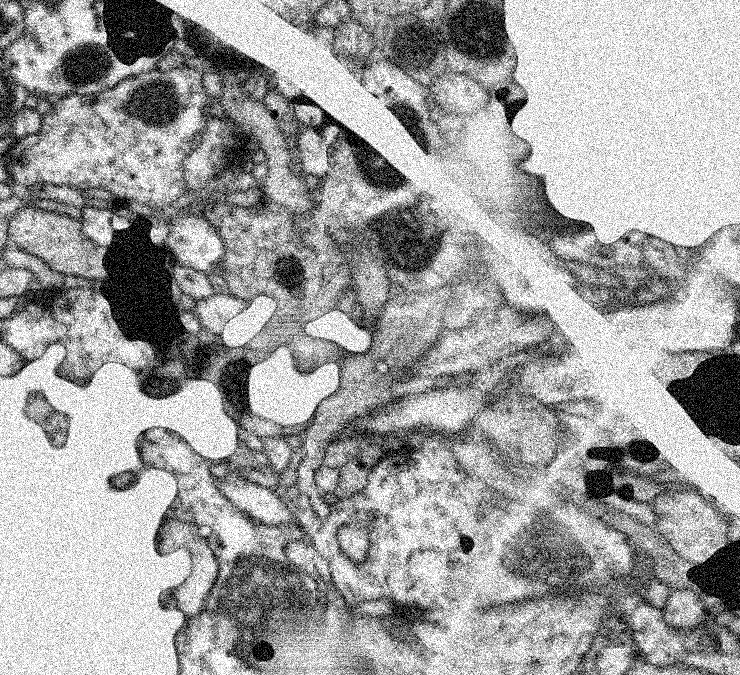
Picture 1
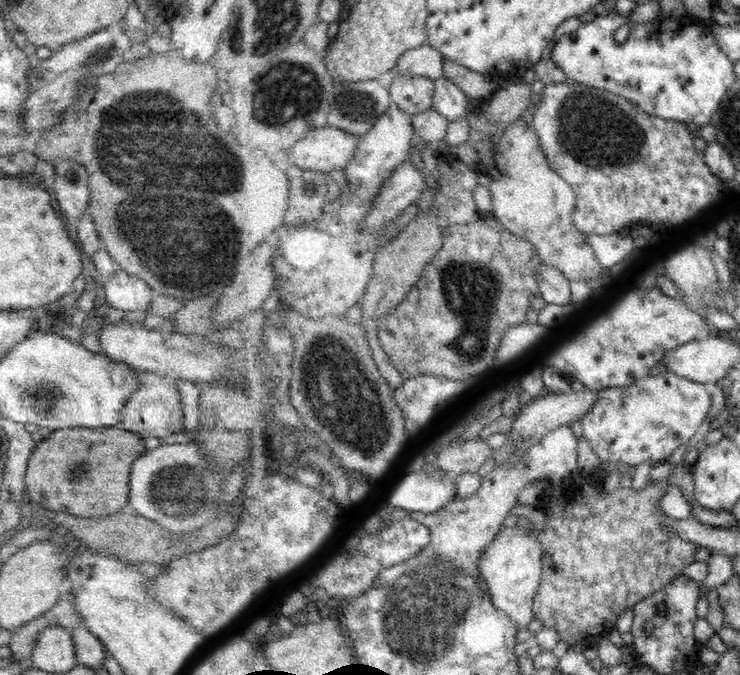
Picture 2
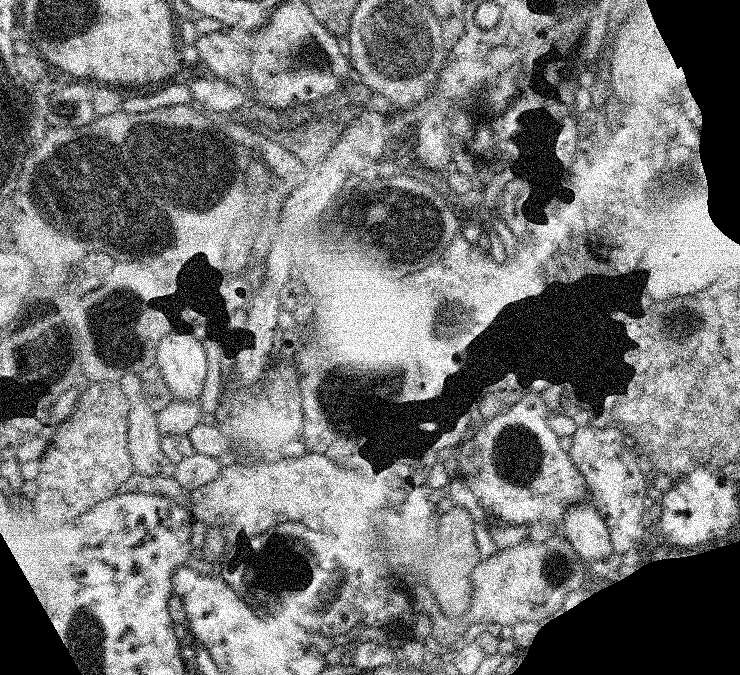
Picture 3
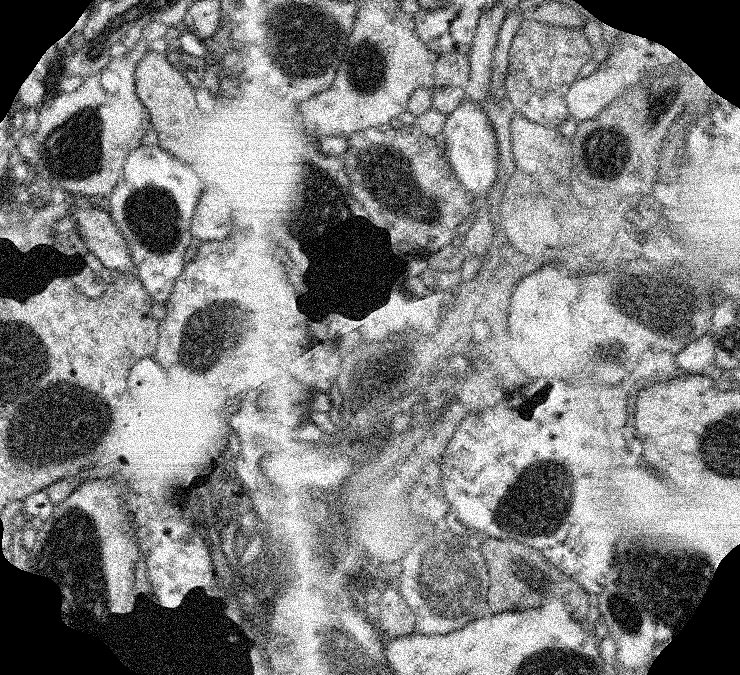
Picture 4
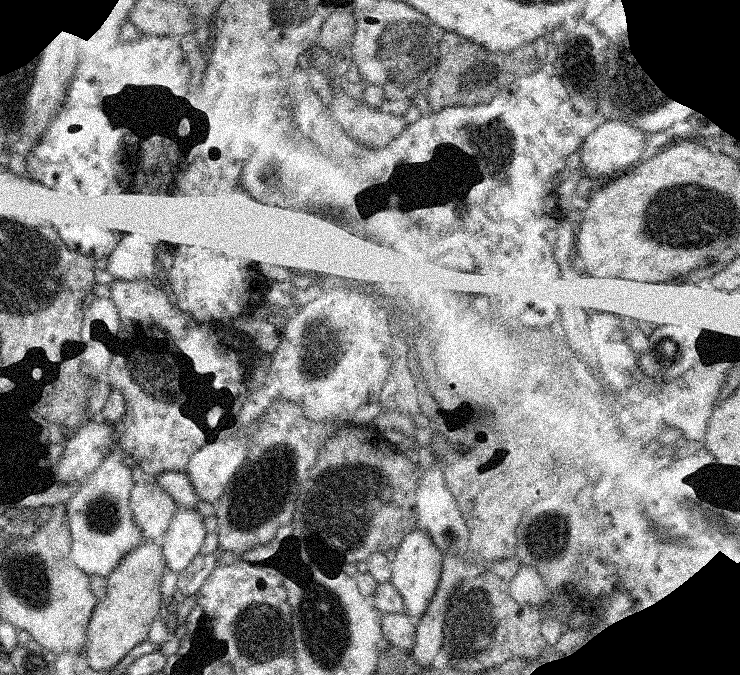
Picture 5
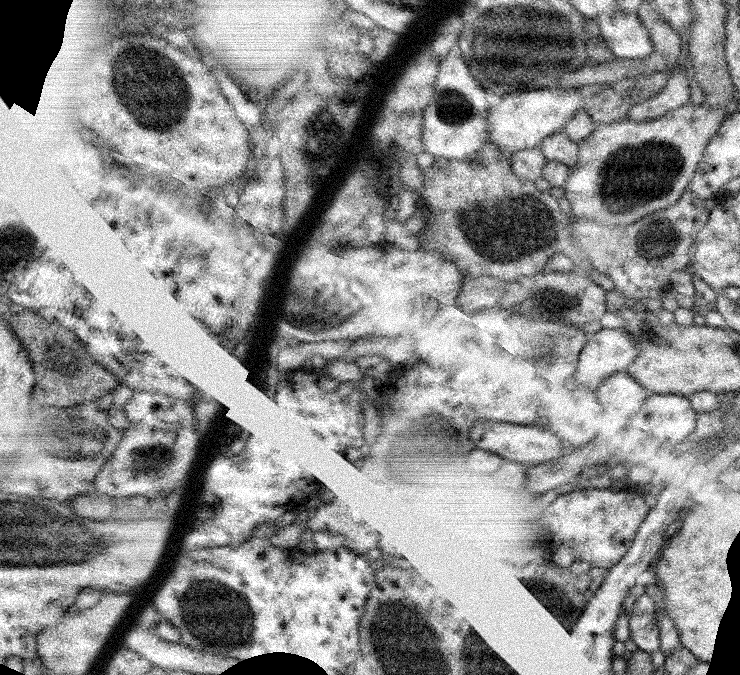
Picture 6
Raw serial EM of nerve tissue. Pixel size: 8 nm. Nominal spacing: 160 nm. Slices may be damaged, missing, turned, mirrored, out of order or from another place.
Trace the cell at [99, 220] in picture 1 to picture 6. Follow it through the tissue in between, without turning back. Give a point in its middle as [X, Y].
[610, 351]

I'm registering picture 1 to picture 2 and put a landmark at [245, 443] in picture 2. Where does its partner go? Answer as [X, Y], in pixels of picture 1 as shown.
[490, 404]

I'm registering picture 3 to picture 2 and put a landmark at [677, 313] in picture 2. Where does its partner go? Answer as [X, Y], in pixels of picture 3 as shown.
[543, 557]

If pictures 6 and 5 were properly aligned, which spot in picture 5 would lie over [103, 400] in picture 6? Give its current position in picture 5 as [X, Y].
[420, 87]

